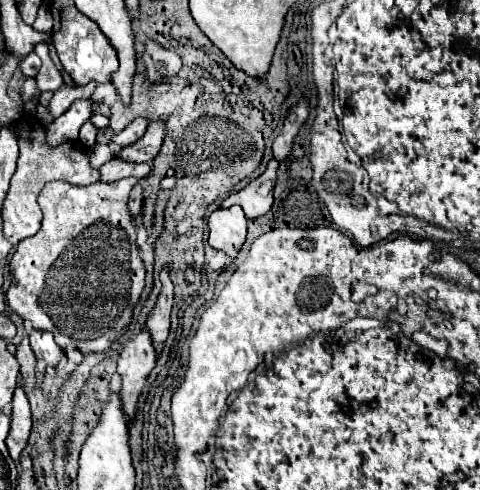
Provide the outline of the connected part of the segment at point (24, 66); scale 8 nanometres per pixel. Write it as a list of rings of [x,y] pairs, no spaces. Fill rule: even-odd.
[[[32,51],[32,53],[28,53],[22,61],[20,61],[20,71],[26,75],[26,77],[36,77],[36,73],[38,73],[38,69],[40,69],[40,57]]]

